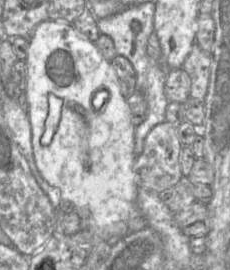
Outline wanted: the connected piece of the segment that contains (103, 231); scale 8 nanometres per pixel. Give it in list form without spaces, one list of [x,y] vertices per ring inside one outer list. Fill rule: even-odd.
[[[47,20],[39,23],[30,36],[25,63],[27,69],[25,93],[29,103],[28,117],[31,124],[32,150],[40,175],[50,186],[58,190],[64,203],[69,203],[74,208],[81,219],[81,228],[89,230],[95,240],[113,242],[128,235],[128,222],[136,216],[142,215],[136,203],[139,188],[136,185],[133,172],[133,165],[136,160],[134,154],[135,126],[131,122],[130,109],[126,98],[120,91],[120,83],[111,62],[102,55],[95,43],[78,34],[70,22]],[[96,93],[106,95],[106,103],[100,109],[95,109],[92,105],[92,99]]]

